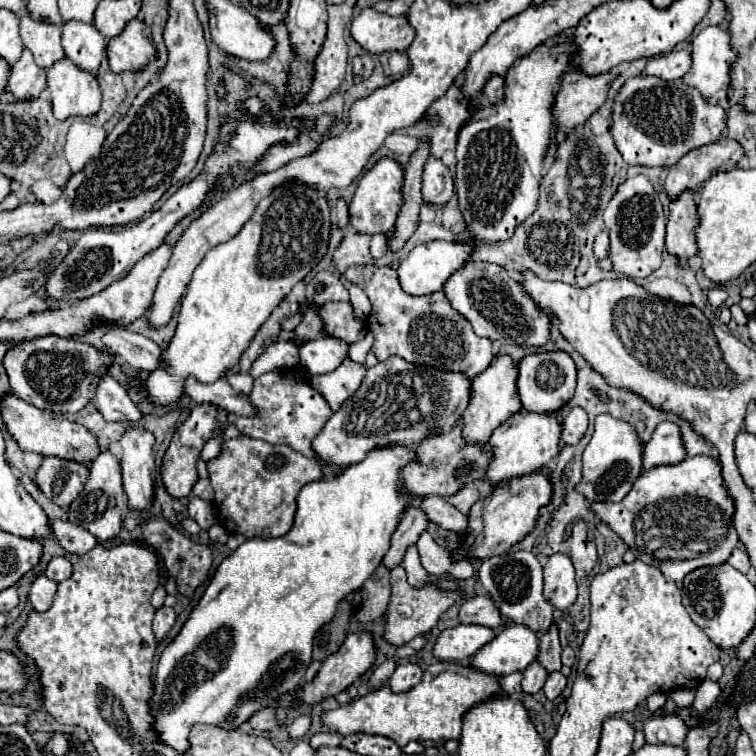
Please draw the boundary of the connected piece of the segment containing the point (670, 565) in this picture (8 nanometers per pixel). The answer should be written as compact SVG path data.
M696 455L676 465L652 467L638 477L626 499L620 503L592 503L592 511L620 535L620 539L634 551L636 559L658 567L668 581L678 585L698 567L726 563L738 545L738 533L734 531L734 499L730 499L730 493L726 491L722 465L716 455Z

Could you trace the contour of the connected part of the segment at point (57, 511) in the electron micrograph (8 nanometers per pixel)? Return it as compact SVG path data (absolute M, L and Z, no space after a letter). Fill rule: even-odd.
M22 475L20 481L22 481L22 485L26 487L26 491L32 495L32 499L46 511L46 515L48 515L50 519L62 519L62 521L68 519L68 513L66 513L64 509L60 509L56 503L50 503L50 499L46 499L46 497L42 495L42 491L36 487L36 483L32 483L26 475Z

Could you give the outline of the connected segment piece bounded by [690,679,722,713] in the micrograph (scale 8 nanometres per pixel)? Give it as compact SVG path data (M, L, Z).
M706 679L706 681L696 689L696 697L694 697L694 703L690 705L690 711L702 711L702 713L704 713L708 707L712 707L712 705L716 703L720 691L722 691L722 685Z

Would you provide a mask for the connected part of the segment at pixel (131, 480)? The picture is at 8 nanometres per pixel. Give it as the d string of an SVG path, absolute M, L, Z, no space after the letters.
M134 425L126 429L120 439L122 445L122 481L124 491L128 495L128 507L132 509L148 509L154 489L152 489L152 473L154 473L154 435L142 425Z

